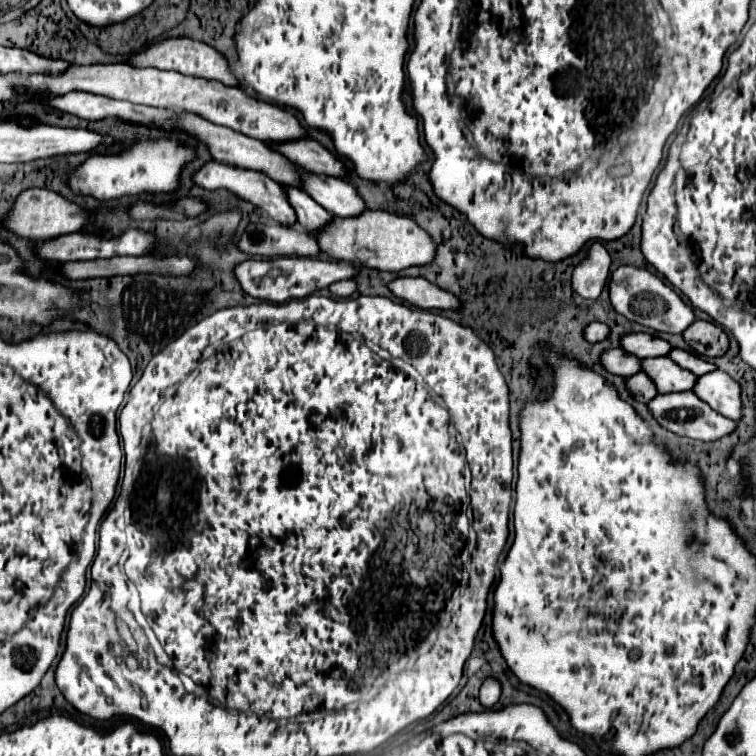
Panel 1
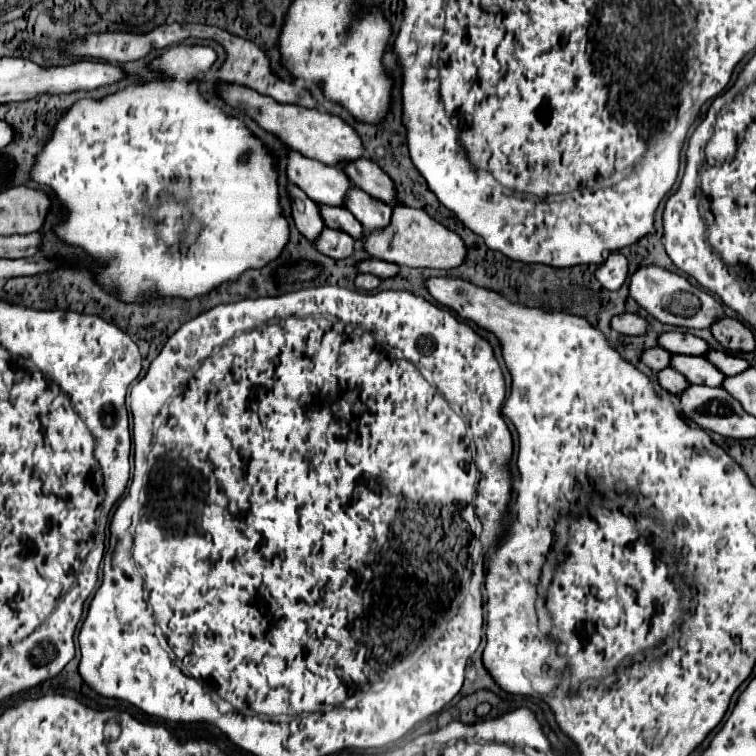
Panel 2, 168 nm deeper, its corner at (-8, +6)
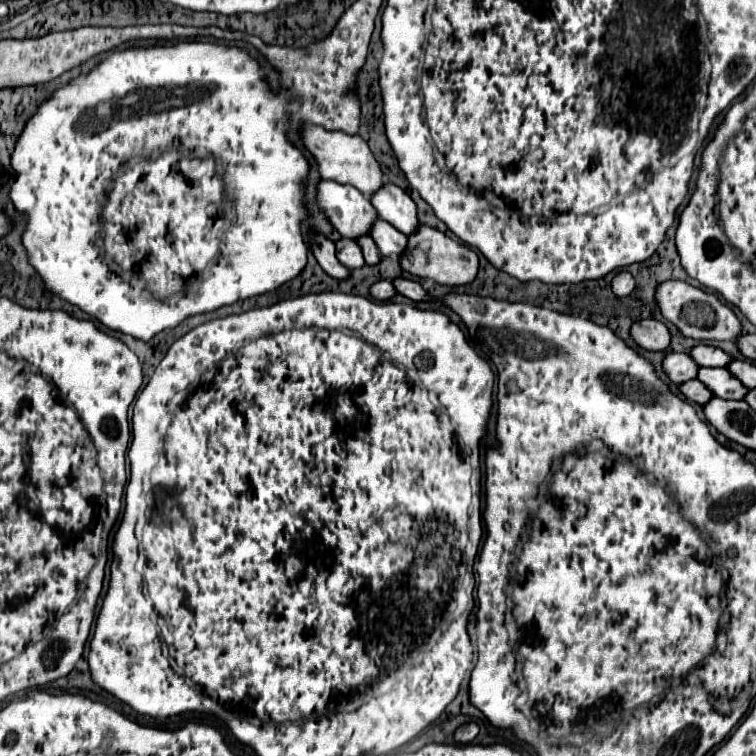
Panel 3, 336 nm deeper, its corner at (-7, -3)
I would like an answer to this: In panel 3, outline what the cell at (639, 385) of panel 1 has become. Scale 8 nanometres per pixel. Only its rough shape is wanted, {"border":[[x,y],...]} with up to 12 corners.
{"border":[[697,379],[679,385],[687,401],[703,405],[711,397]]}

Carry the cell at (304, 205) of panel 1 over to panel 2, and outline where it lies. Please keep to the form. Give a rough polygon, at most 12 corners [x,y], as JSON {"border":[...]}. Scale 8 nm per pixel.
{"border":[[320,206],[328,228],[364,240],[362,224],[346,208]]}

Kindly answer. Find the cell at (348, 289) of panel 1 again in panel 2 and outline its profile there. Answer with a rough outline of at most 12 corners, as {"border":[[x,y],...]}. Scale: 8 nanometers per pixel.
{"border":[[358,274],[354,284],[360,290],[376,290],[380,282],[374,274]]}

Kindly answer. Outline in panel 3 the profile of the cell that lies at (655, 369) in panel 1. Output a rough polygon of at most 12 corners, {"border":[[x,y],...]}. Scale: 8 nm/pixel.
{"border":[[699,367],[697,379],[721,399],[747,389],[727,369]]}

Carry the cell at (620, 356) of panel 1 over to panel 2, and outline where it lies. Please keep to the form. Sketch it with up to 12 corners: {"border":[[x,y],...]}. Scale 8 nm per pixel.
{"border":[[656,346],[642,352],[642,362],[660,372],[670,366],[672,352]]}

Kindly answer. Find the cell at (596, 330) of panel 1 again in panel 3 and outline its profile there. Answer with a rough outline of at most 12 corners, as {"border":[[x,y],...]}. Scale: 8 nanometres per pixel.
{"border":[[661,321],[631,325],[633,341],[647,351],[663,351],[669,331]]}

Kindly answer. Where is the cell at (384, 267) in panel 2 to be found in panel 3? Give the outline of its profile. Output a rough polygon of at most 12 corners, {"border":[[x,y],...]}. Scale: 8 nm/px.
{"border":[[397,277],[393,287],[397,293],[423,301],[427,293],[417,281]]}

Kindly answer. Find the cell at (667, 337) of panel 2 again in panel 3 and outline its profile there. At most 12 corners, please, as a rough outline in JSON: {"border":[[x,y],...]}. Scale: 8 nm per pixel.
{"border":[[697,345],[689,355],[701,367],[725,367],[731,357],[709,345]]}

